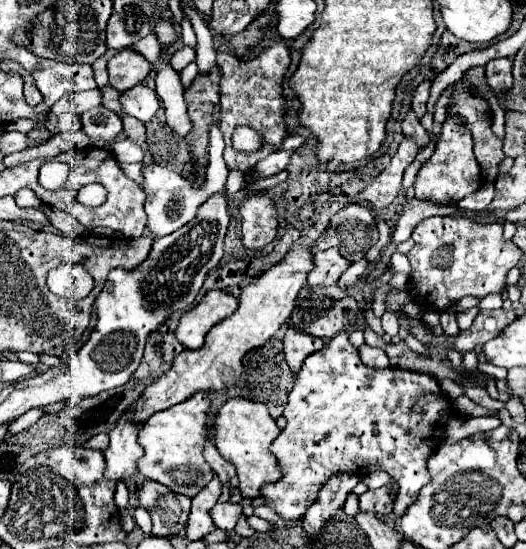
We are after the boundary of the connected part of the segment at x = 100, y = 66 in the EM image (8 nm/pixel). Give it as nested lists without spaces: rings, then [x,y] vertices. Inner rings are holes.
[[[106,50],[106,54],[104,56],[100,56],[100,60],[96,60],[94,64],[92,64],[92,68],[94,68],[94,78],[96,78],[96,84],[98,86],[104,86],[104,84],[108,84],[108,72],[106,72],[106,62],[114,56],[116,52],[112,52],[112,50]]]

